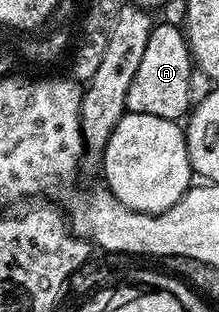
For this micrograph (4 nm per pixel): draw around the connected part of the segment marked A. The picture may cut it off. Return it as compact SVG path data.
M160 22L153 26L142 53L142 62L138 64L138 73L134 73L134 81L130 81L127 110L131 114L173 121L183 120L189 114L193 102L190 73L194 69L194 60L188 50L185 32L177 24L176 27L172 23Z

